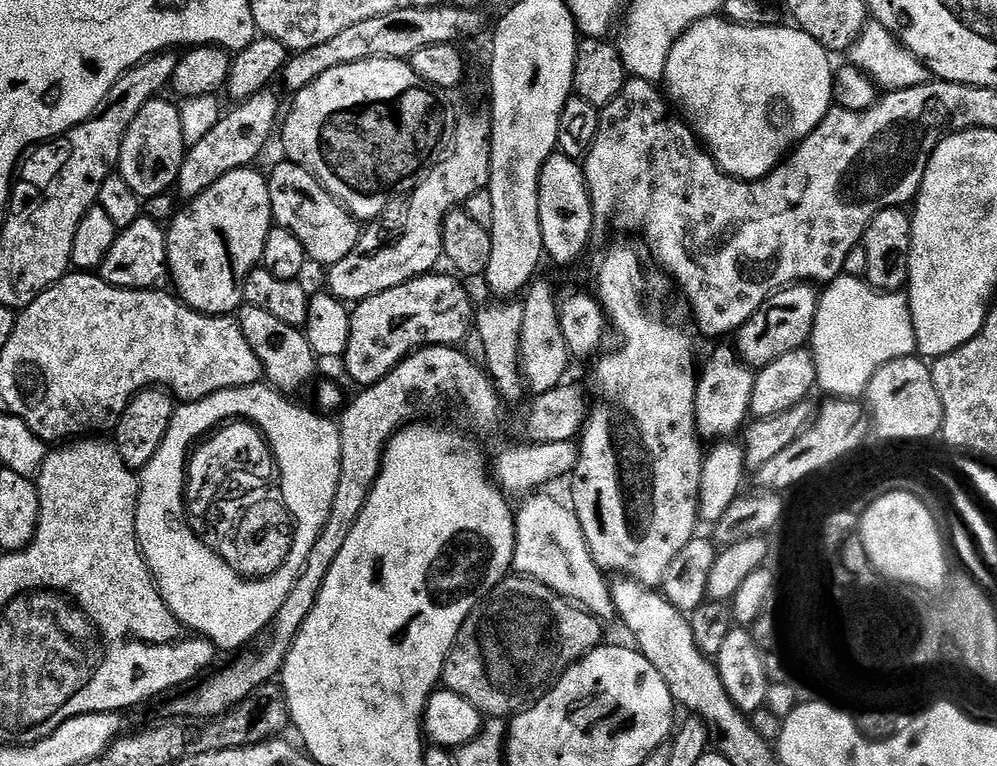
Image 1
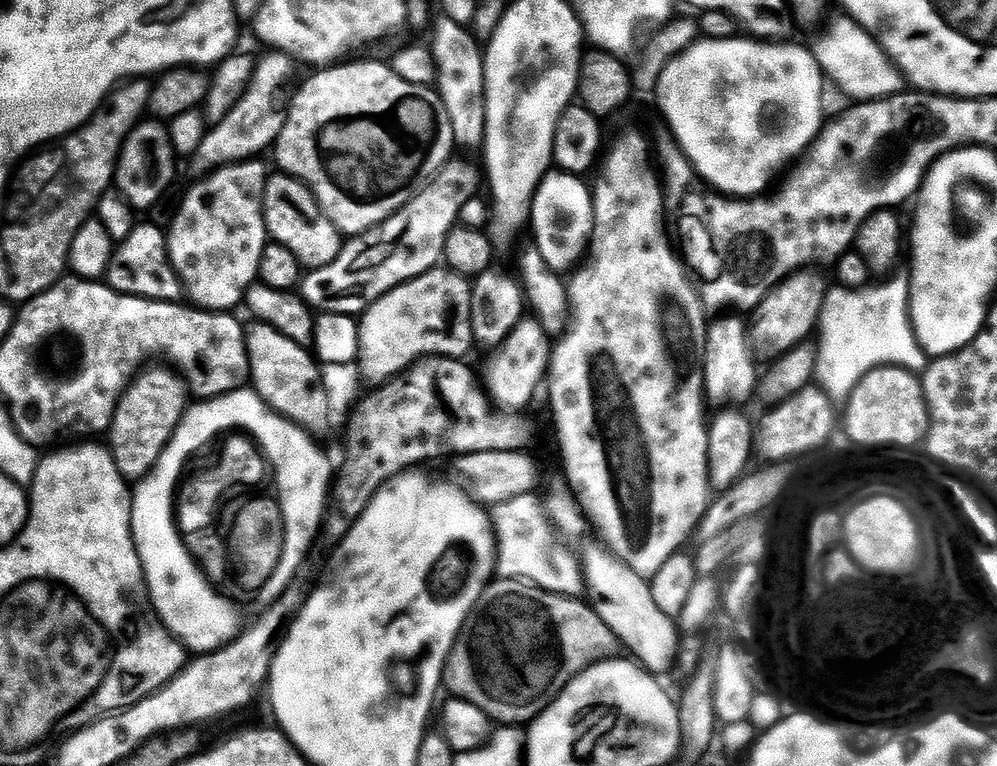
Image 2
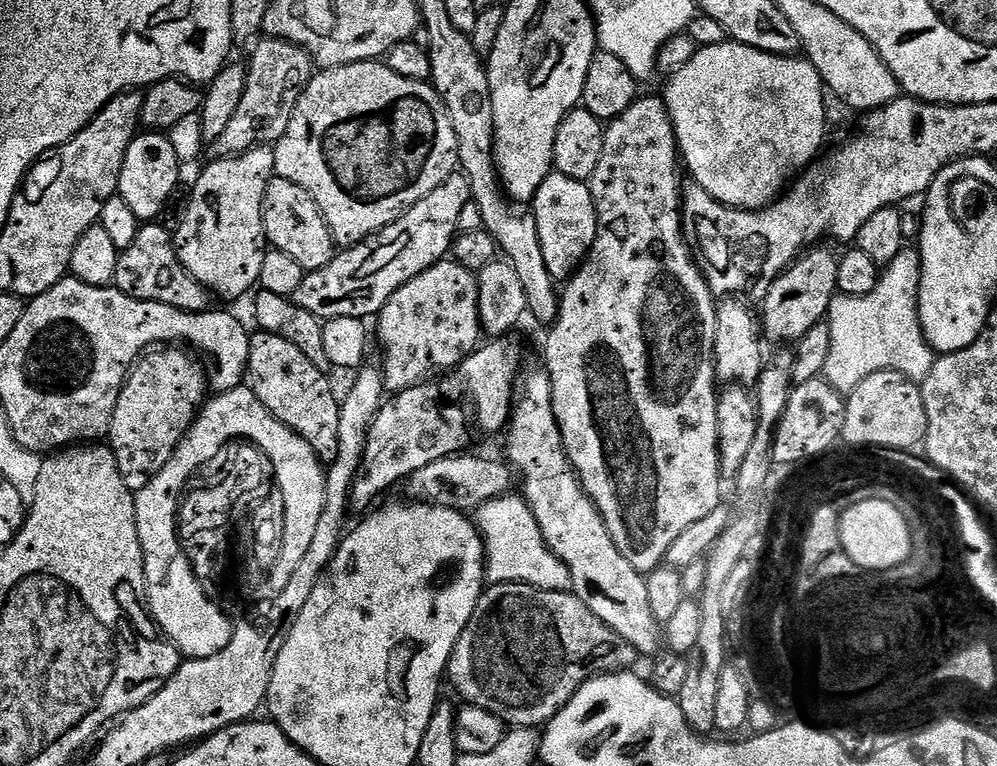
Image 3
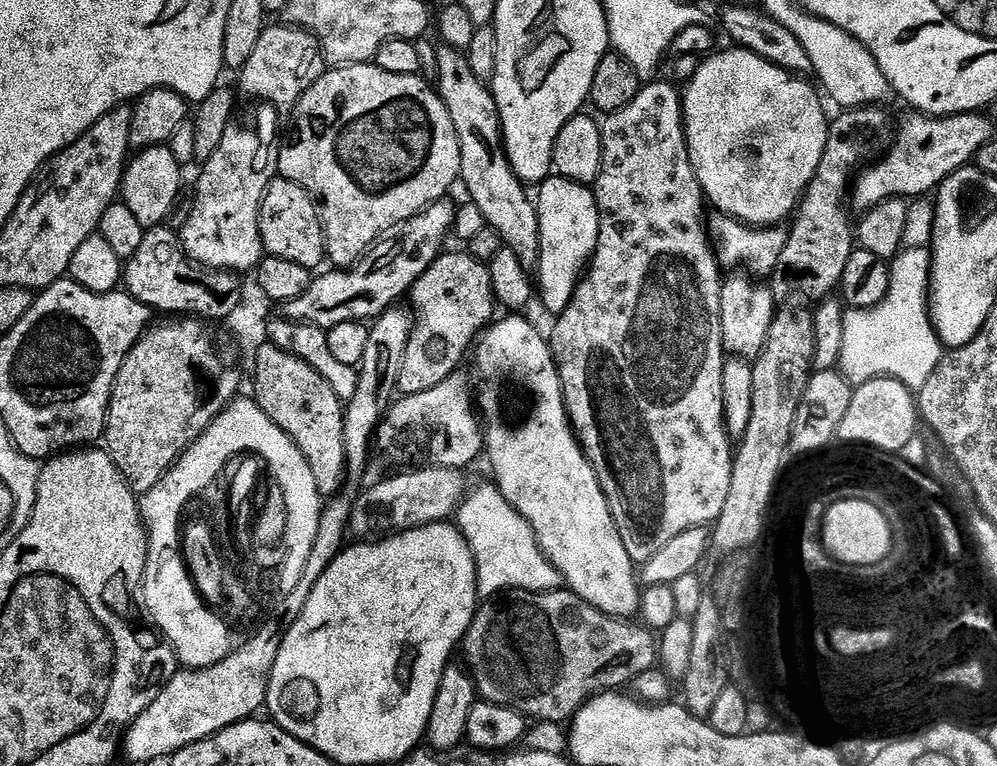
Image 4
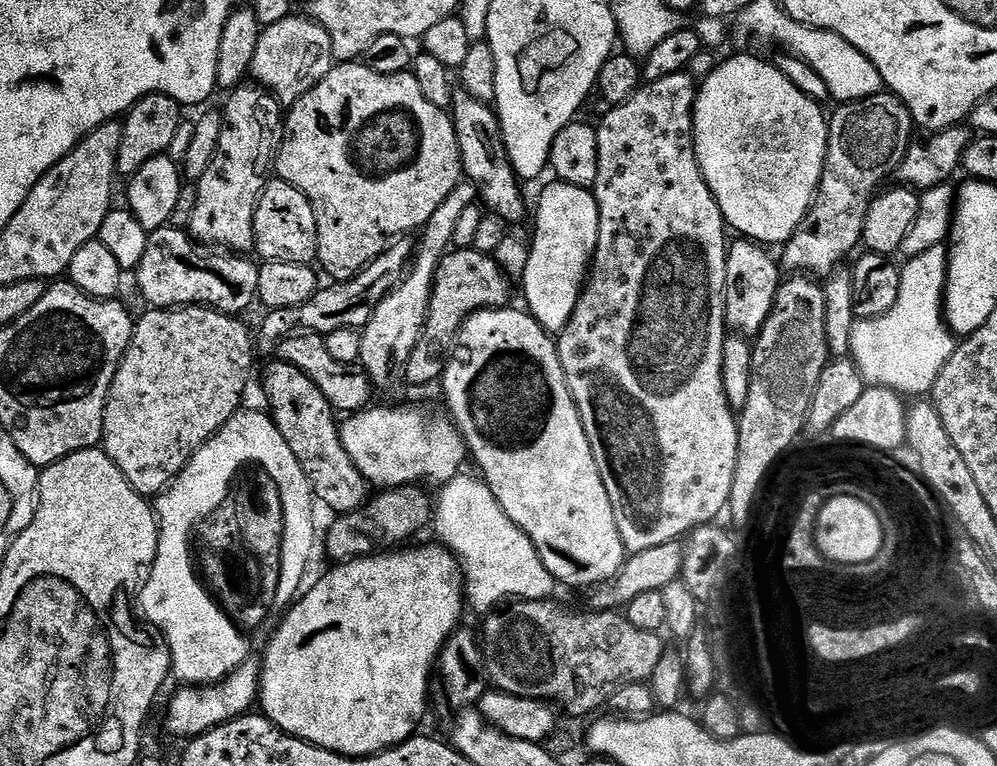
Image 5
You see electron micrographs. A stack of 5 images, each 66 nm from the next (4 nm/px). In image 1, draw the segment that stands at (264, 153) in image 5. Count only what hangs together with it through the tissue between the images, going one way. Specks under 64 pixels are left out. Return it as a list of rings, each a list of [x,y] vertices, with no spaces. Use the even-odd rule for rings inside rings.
[[[252,166],[239,168],[222,178],[218,178],[218,182],[214,182],[214,186],[210,186],[205,192],[198,194],[198,198],[194,198],[187,206],[184,206],[184,209],[173,218],[172,225],[167,225],[166,239],[168,242],[168,271],[170,273],[170,280],[171,283],[176,283],[176,289],[174,289],[175,295],[183,303],[187,304],[188,307],[193,308],[195,312],[201,312],[206,316],[228,316],[229,314],[235,313],[245,303],[243,294],[244,280],[263,261],[266,234],[270,234],[270,230],[274,226],[272,207],[270,206],[268,176],[265,173],[255,172],[256,170]]]

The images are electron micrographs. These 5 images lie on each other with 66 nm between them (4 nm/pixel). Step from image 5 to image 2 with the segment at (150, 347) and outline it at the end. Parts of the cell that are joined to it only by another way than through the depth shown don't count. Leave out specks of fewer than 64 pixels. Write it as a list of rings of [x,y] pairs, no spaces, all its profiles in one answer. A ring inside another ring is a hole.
[[[152,367],[141,371],[125,387],[116,407],[112,426],[106,433],[106,444],[114,462],[129,482],[139,482],[152,471],[180,424],[180,419],[190,407],[190,393],[183,379],[167,367]]]

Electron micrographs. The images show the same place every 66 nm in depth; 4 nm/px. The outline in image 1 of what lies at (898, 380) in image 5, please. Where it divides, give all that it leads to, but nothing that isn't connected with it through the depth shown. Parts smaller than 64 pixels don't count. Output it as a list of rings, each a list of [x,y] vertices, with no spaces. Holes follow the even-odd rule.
[[[858,276],[836,277],[819,293],[816,321],[812,327],[810,355],[816,364],[819,391],[832,398],[860,398],[865,395],[871,378],[880,368],[896,359],[911,357],[917,351],[916,335],[905,301],[899,295],[878,292]]]

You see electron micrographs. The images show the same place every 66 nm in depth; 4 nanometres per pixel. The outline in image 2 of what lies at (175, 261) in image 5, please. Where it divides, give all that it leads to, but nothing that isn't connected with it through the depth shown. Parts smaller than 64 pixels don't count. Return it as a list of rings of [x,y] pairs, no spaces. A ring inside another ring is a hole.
[[[137,223],[136,228],[125,240],[115,245],[112,261],[106,273],[106,283],[122,296],[141,296],[147,300],[176,302],[181,299],[180,277],[172,268],[168,257],[168,242],[165,229],[152,224]]]

